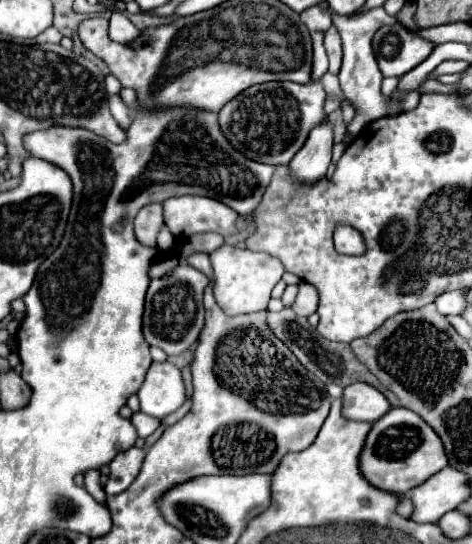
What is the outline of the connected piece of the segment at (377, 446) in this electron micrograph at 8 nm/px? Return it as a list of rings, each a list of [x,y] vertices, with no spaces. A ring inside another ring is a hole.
[[[403,407],[391,409],[377,423],[373,423],[365,449],[361,453],[361,471],[371,481],[371,485],[399,495],[427,481],[439,469],[445,469],[447,463],[449,461],[445,457],[441,437],[437,437],[433,427],[427,425],[417,413]]]

